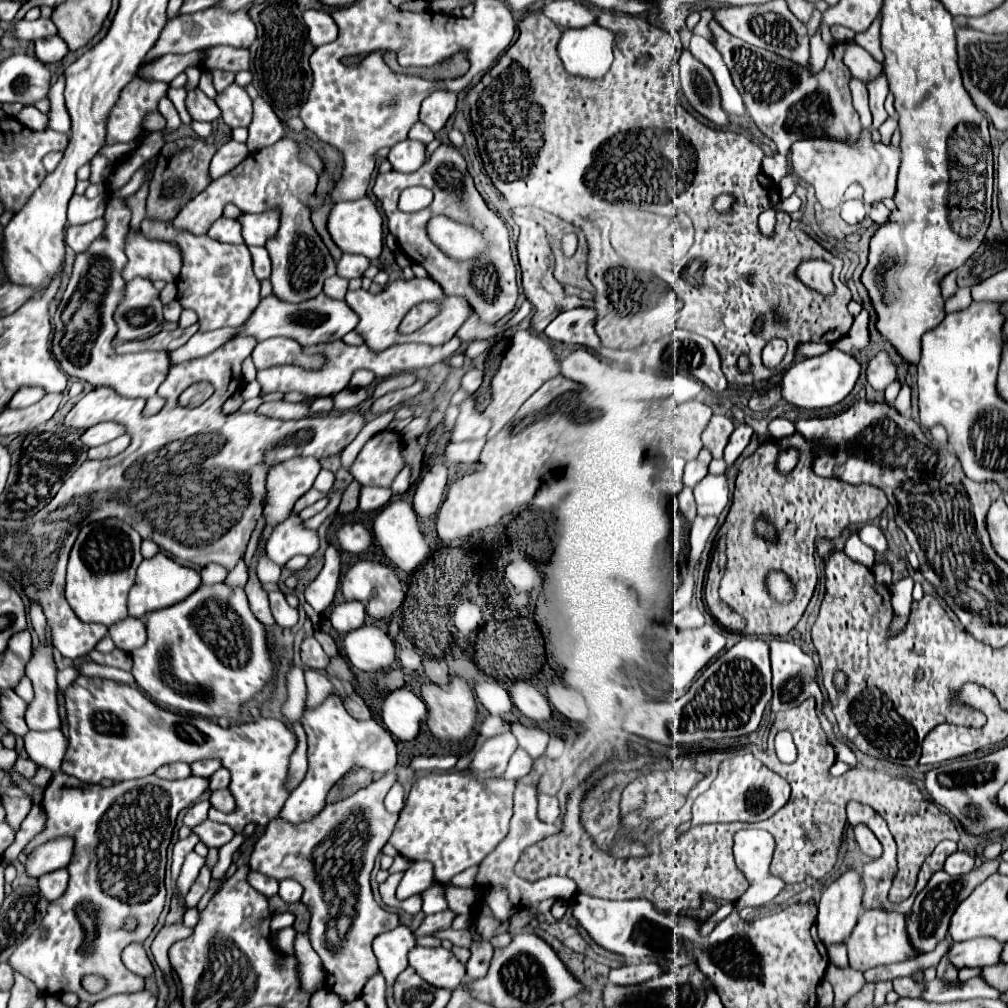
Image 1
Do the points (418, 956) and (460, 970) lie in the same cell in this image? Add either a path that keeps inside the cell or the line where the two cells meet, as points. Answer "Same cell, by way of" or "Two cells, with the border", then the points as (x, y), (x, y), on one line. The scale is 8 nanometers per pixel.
Same cell, by way of (441, 964)

